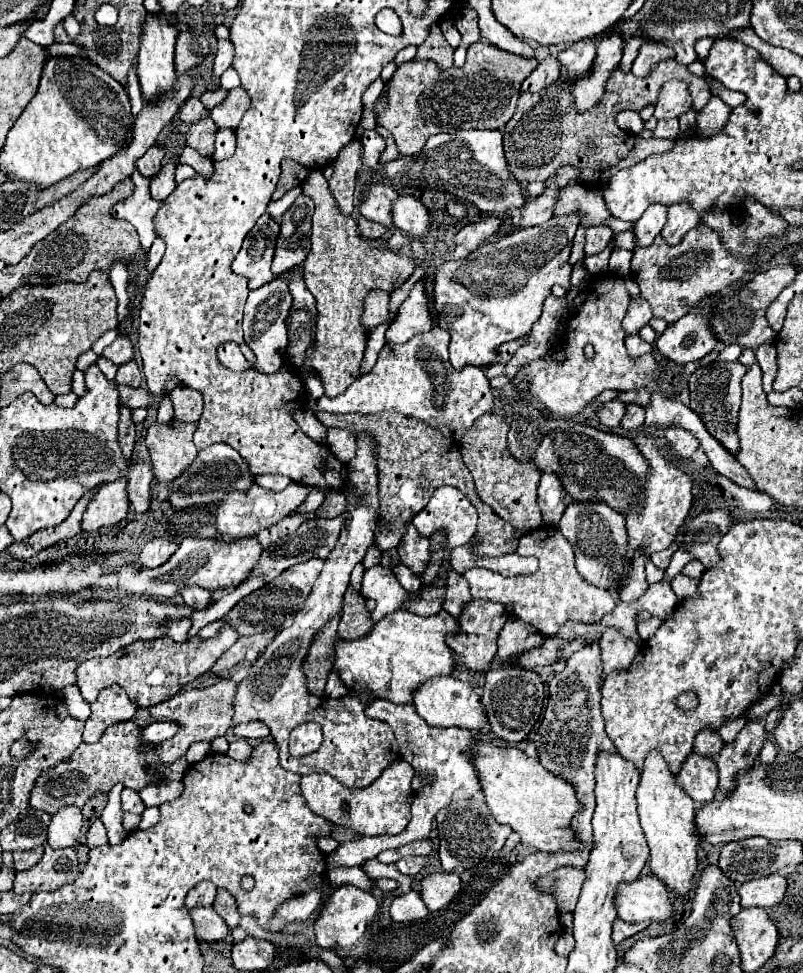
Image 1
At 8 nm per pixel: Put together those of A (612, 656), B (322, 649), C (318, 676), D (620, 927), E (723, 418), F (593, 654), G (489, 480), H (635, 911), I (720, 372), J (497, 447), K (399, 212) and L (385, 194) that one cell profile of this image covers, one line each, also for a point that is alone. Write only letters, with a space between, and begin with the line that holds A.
A
B C
D
E I
F
G J
H
K
L

